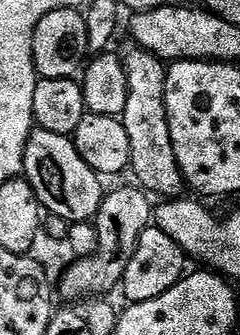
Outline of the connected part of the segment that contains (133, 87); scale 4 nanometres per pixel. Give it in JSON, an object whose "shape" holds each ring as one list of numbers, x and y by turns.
{"shape":[[136,46,120,49,121,65,127,74,127,106,123,123,127,139,131,142,129,168,138,185,146,193,157,198,177,198,187,185,181,167,175,158,175,146,171,146,171,130,167,122,165,105,166,61]]}

